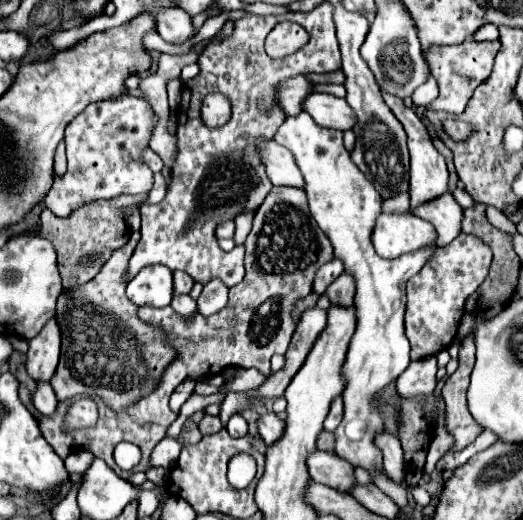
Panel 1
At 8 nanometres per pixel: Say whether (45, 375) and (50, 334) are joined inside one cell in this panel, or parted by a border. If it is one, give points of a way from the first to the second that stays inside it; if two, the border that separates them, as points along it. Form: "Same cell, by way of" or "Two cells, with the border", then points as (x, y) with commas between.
Same cell, by way of (51, 355)

